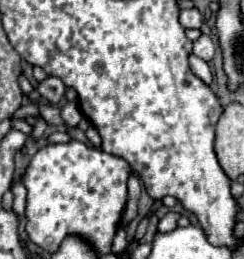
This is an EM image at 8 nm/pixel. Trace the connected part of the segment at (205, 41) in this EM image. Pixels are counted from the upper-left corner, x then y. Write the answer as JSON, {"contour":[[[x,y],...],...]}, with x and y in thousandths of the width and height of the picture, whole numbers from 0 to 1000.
{"contour":[[[820,135],[795,158],[795,212],[811,212],[836,236],[861,236],[877,220],[877,166],[869,166],[869,151],[844,143],[844,135]]]}

